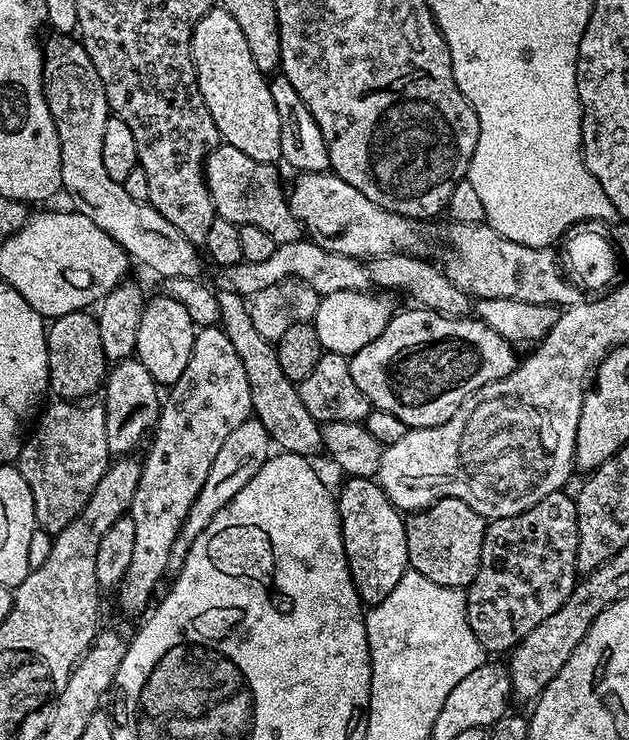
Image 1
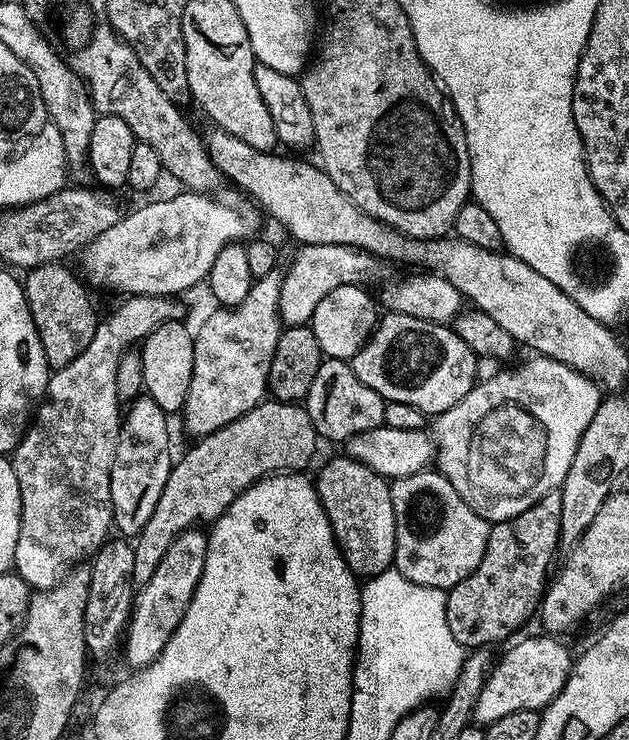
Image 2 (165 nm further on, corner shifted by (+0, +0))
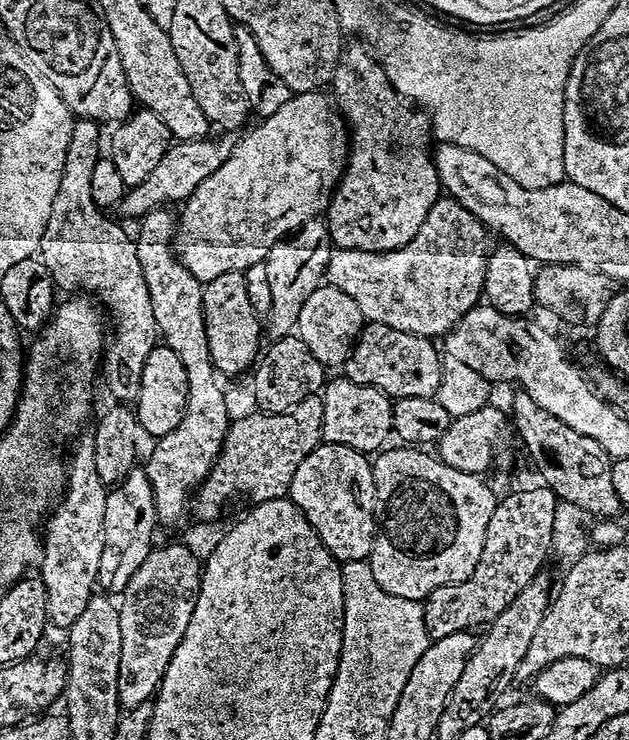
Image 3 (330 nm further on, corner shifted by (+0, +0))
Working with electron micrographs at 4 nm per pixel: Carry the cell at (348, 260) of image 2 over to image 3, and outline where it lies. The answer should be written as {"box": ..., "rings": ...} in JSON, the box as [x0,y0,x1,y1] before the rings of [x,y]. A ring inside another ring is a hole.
{"box":[327,194,488,338],"rings":[[[444,194],[434,202],[422,230],[406,242],[406,246],[389,252],[363,252],[357,248],[336,248],[328,264],[327,283],[340,288],[354,298],[371,323],[394,326],[419,336],[443,338],[477,304],[484,293],[488,266],[488,232],[484,221],[478,219],[466,205]]]}

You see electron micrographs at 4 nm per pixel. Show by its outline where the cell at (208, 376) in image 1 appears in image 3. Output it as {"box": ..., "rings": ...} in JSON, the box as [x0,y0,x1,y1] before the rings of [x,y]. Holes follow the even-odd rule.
{"box":[266,218,333,337],"rings":[[[320,218],[308,220],[302,227],[272,247],[267,258],[268,267],[272,270],[272,303],[270,305],[272,313],[266,316],[266,332],[267,335],[269,332],[269,337],[287,336],[297,327],[302,310],[306,306],[306,298],[310,298],[310,294],[314,294],[314,290],[318,290],[325,283],[333,251],[332,234],[327,223]]]}

